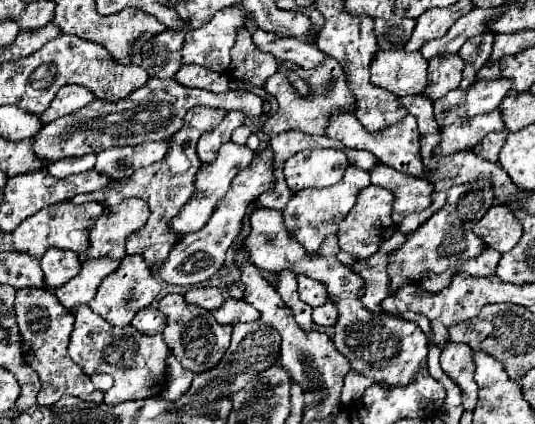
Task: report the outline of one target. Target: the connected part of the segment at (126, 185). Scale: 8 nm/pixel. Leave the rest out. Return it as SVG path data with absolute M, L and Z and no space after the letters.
M195 106L187 112L187 116L183 118L183 128L179 132L175 132L175 136L171 136L169 140L169 152L163 160L159 160L159 164L151 164L151 168L139 168L139 172L133 172L131 176L127 176L127 180L115 180L115 184L111 184L111 188L101 188L99 192L91 192L91 194L81 194L75 196L71 202L75 204L83 204L83 202L99 202L101 206L115 206L117 200L125 200L125 198L143 198L149 208L151 208L151 216L147 220L147 224L137 230L135 234L131 234L127 238L127 254L139 254L145 258L145 262L151 264L163 264L163 260L167 258L167 252L171 252L171 248L177 242L177 236L171 234L169 224L173 220L173 216L179 214L179 210L187 204L187 200L193 196L195 190L195 174L201 168L201 162L197 158L195 146L197 140L201 138L201 134L211 132L225 116L227 112L223 112L221 108L207 108L207 106Z

